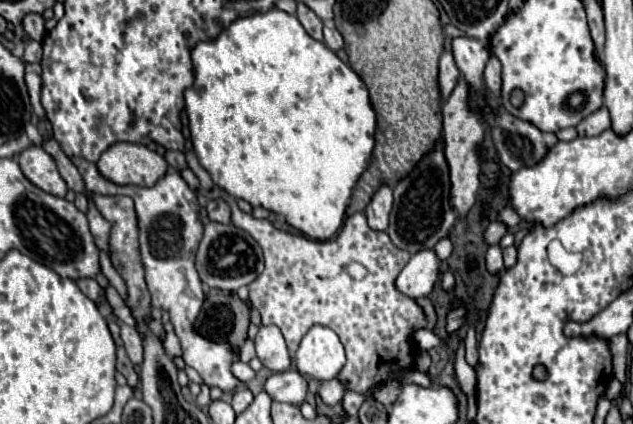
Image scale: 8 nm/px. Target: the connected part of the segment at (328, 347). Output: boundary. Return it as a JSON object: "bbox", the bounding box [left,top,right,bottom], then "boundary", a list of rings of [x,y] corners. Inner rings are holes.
{"bbox":[294,325,346,381],"boundary":[[[314,325],[302,339],[298,351],[294,353],[296,367],[302,375],[328,381],[338,377],[346,357],[338,335],[324,325]]]}

